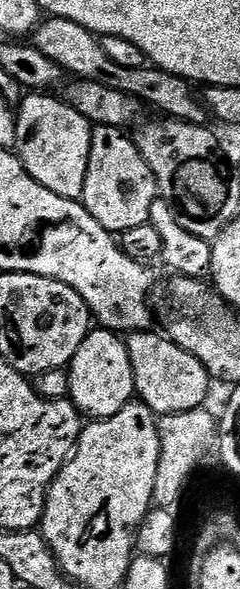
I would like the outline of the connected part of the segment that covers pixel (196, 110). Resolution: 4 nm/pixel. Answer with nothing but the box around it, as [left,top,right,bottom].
[31,17,207,124]

